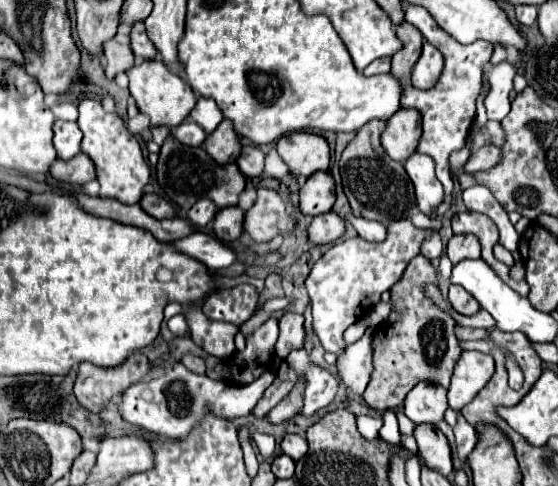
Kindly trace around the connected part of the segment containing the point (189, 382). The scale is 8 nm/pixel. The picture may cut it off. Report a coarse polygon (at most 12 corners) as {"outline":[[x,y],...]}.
{"outline":[[177,362],[123,392],[139,428],[181,440],[207,414],[249,416],[273,372],[237,388]]}

